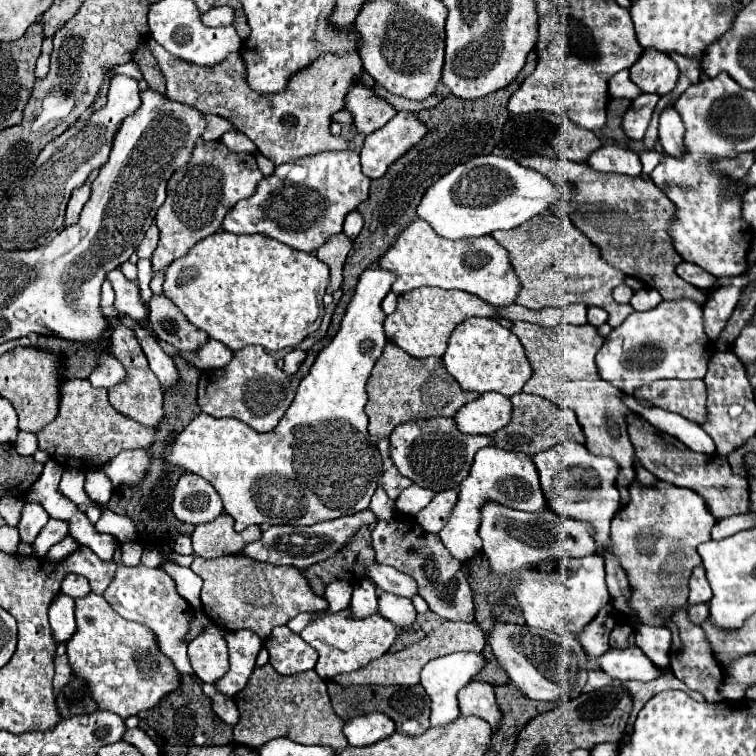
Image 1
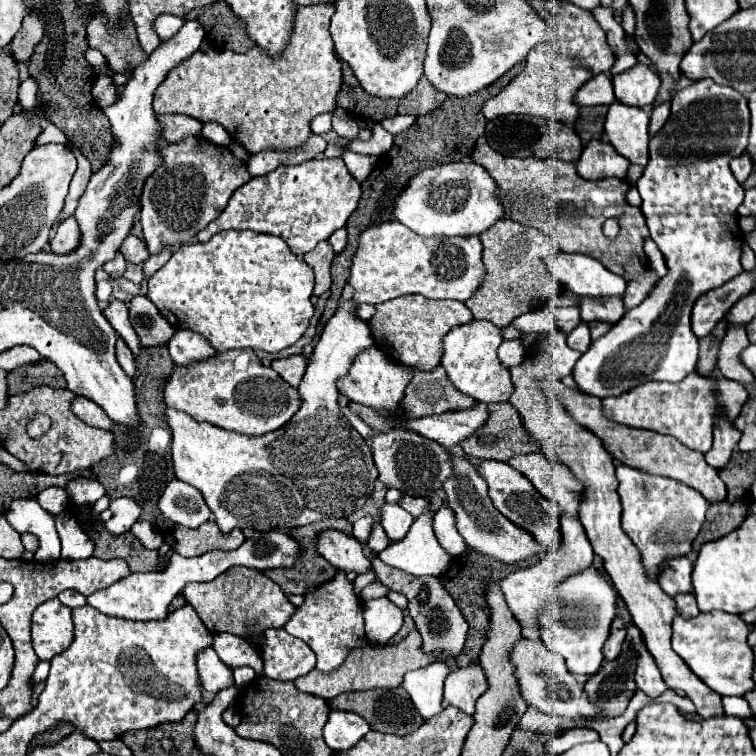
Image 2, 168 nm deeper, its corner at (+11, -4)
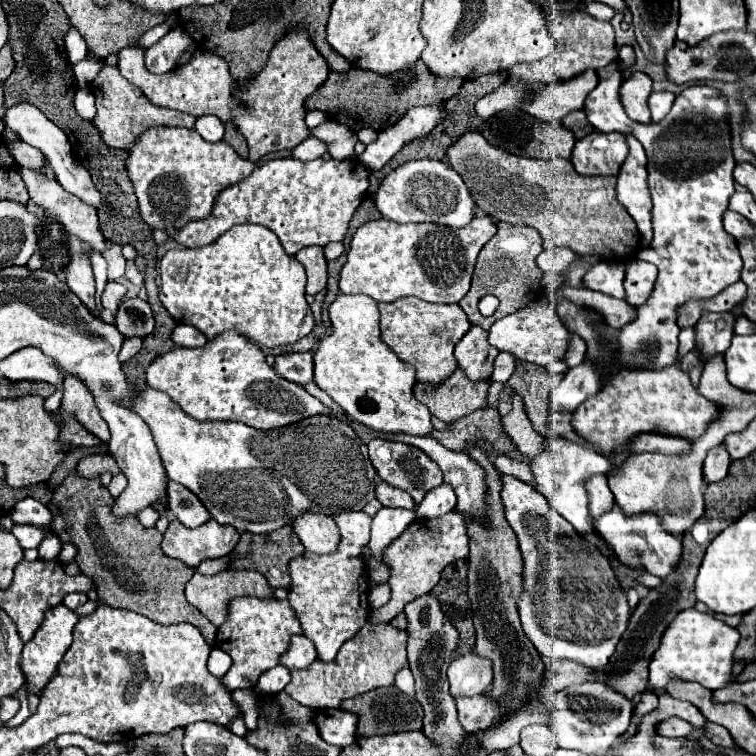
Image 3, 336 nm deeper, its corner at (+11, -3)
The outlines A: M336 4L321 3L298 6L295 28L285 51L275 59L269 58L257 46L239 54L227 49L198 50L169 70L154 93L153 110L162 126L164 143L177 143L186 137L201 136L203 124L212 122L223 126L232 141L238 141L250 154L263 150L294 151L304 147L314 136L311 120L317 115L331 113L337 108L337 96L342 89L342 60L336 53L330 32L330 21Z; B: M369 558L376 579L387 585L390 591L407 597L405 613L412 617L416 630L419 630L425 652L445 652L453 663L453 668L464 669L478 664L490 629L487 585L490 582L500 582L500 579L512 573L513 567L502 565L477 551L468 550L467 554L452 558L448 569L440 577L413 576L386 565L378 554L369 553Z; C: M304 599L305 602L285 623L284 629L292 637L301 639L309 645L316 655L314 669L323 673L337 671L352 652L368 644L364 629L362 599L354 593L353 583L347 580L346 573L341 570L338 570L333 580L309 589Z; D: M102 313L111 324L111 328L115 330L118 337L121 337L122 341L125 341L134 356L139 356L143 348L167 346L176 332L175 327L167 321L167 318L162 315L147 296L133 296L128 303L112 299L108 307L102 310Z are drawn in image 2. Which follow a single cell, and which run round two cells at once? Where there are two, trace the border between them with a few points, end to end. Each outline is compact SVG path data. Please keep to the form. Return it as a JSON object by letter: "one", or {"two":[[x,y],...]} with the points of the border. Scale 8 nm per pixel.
{"A":{"two":[[157,114],[187,114],[203,123]]},"B":{"two":[[440,577],[440,581],[467,623],[462,649],[452,662]]},"C":"one","D":{"two":[[127,303],[130,324],[143,347]]}}

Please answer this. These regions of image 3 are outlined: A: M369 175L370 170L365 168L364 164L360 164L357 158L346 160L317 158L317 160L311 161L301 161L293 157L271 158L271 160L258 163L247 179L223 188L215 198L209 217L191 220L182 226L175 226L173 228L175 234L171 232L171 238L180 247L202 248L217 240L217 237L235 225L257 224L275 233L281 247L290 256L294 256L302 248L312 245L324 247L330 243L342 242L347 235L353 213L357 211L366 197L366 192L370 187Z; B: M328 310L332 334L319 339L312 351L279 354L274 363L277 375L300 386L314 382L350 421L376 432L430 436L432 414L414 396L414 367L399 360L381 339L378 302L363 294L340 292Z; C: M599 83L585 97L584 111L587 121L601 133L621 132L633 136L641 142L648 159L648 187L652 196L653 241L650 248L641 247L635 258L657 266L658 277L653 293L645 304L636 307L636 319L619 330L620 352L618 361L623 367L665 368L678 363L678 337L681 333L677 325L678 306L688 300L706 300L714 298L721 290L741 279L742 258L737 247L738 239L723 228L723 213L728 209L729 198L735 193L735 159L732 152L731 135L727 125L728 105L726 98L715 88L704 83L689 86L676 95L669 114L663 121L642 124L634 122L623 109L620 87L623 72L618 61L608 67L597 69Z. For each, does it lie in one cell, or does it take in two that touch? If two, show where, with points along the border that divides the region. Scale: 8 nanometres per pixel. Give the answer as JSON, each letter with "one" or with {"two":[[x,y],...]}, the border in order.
{"A":"one","B":{"two":[[313,350],[313,366],[312,381]]},"C":"one"}

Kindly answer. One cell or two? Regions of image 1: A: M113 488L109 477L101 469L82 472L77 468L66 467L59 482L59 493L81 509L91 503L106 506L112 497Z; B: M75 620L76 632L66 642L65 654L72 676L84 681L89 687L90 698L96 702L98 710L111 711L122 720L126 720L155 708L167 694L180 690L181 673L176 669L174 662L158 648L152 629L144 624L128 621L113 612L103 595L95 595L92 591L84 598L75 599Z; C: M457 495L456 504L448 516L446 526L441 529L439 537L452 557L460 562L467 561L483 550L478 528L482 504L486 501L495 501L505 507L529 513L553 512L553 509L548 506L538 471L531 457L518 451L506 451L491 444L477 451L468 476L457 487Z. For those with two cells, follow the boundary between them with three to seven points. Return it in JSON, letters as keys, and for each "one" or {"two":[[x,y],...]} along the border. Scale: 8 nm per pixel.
{"A":{"two":[[85,472],[83,490],[92,502]]},"B":"one","C":"one"}

